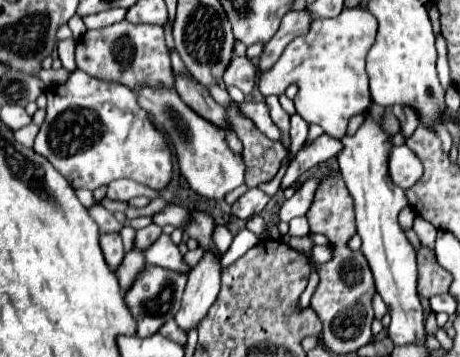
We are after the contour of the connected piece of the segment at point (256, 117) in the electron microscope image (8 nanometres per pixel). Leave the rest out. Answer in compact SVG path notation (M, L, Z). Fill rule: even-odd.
M244 101L240 105L240 111L250 117L256 127L272 141L282 141L282 131L274 125L274 121L268 115L268 105L264 101Z

